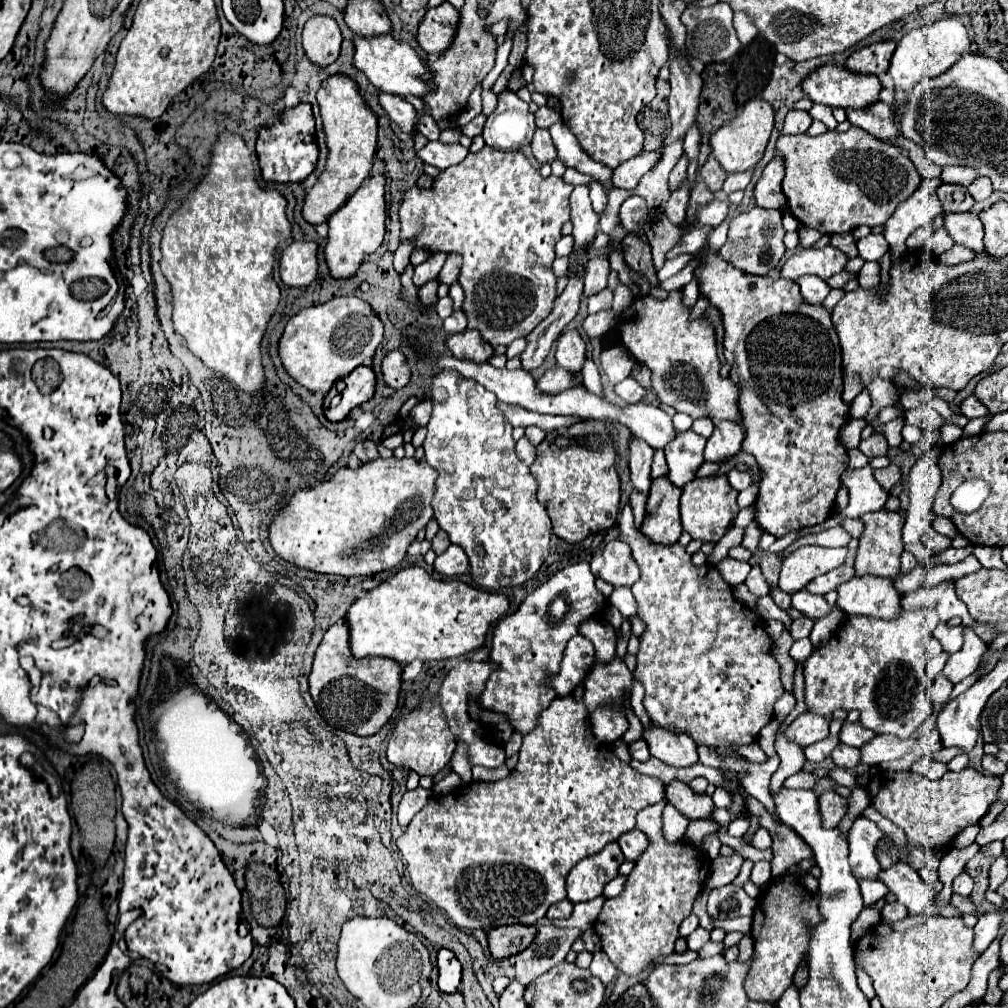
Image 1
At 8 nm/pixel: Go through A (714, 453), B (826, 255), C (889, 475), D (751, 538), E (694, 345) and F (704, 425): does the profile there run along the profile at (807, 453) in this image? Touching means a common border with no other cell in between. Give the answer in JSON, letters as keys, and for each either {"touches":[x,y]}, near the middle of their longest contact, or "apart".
{"A":{"touches":[744,436]},"B":{"touches":[786,277]},"C":"apart","D":{"touches":[758,525]},"E":{"touches":[737,398]},"F":"apart"}

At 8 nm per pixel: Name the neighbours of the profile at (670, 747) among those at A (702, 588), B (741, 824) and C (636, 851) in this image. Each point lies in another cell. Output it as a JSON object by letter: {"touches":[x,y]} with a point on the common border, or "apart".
{"A":{"touches":[676,732]},"B":"apart","C":"apart"}

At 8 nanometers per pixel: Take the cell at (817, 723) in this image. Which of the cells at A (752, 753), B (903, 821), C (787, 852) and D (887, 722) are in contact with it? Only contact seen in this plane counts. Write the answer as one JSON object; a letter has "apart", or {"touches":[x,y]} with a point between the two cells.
{"A":"apart","B":"apart","C":"apart","D":{"touches":[819,715]}}

